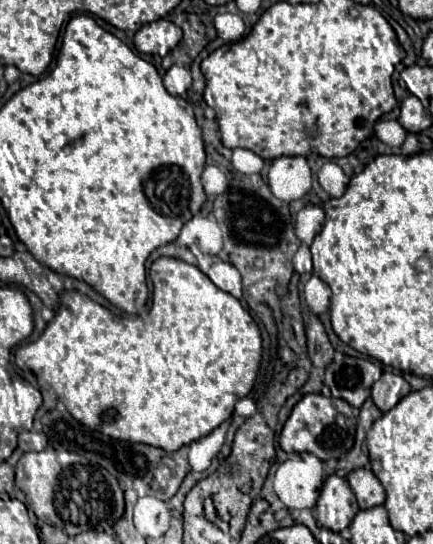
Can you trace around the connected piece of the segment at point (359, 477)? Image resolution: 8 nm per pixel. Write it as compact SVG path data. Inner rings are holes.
M357 469L357 471L351 471L347 475L347 479L349 479L349 485L351 485L361 509L373 509L373 507L385 503L383 485L377 481L373 471Z

